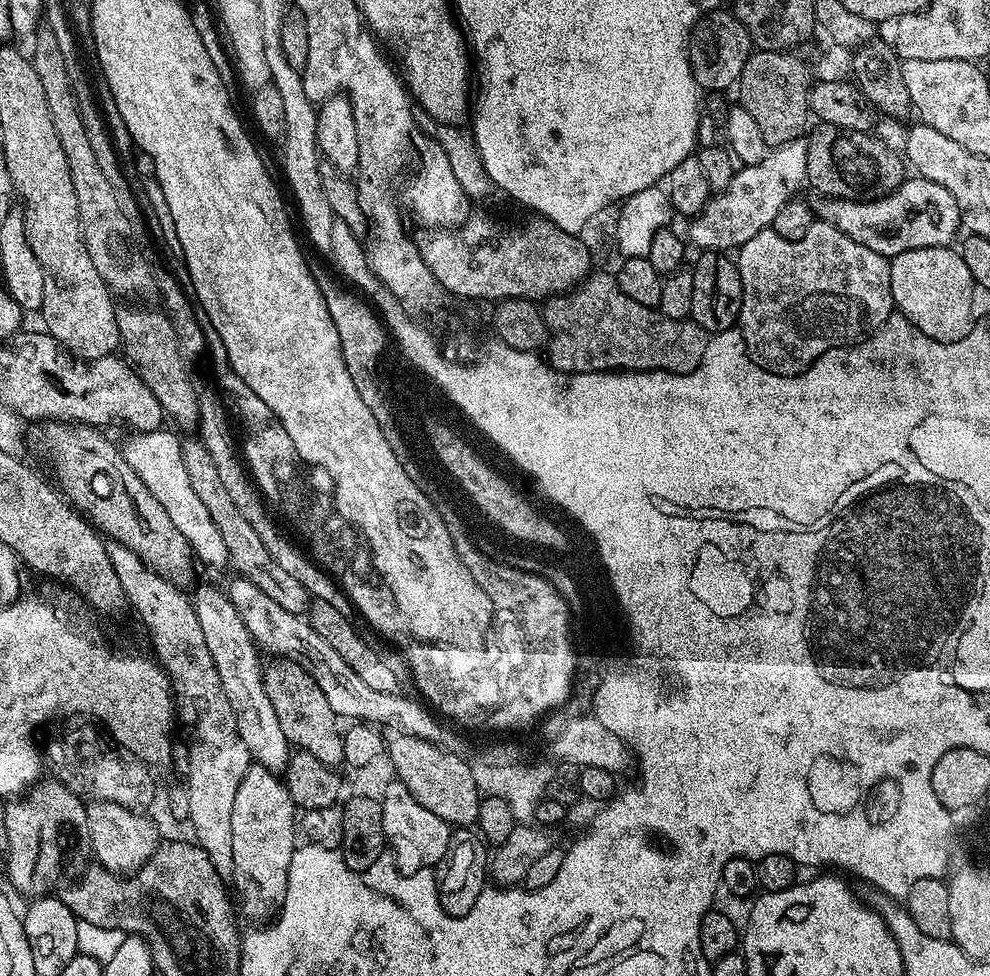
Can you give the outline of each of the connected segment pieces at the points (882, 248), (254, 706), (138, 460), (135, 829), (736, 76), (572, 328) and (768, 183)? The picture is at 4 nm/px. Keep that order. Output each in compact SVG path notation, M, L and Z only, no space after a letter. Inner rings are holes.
M906 178L892 193L877 200L820 198L817 201L814 212L823 223L833 224L842 234L854 238L854 242L862 242L862 246L870 246L870 250L889 258L906 250L951 245L957 239L956 231L962 228L960 211L954 198L950 198L950 190L923 178Z
M204 584L196 593L191 593L190 599L198 614L198 626L202 626L202 635L206 638L210 658L214 658L214 666L218 666L222 690L226 690L226 698L230 698L230 707L238 722L238 734L242 734L246 750L253 761L263 768L277 774L283 773L288 767L290 745L286 734L282 734L282 726L278 726L278 714L274 714L274 705L266 694L264 668L260 664L261 653L250 630L246 630L246 622L242 622L238 610L221 589L219 592L218 589Z
M168 431L132 434L132 437L125 444L122 444L124 457L131 468L138 473L142 482L146 484L146 490L150 490L150 494L154 494L154 498L158 498L158 502L162 502L166 514L170 514L170 522L174 522L174 526L178 526L182 538L186 538L186 542L191 546L199 563L201 560L202 563L209 564L212 568L220 568L224 563L227 565L230 560L226 542L222 542L222 534L218 534L218 526L214 526L214 518L210 518L210 510L206 510L202 498L198 498L198 494L194 494L194 486L190 486L190 474L186 474L186 466L182 462L184 450L181 439L176 438L175 431L172 431L173 433Z
M96 800L88 804L90 842L95 863L108 872L135 874L149 860L162 843L160 832L152 820L147 820L135 807Z
M717 10L692 29L688 37L688 61L696 79L697 89L709 92L724 92L740 79L749 56L754 51L752 35L742 26L735 14L728 10Z
M597 271L576 285L571 292L553 296L543 305L542 313L548 327L547 363L559 372L692 372L702 362L710 333L692 319L666 318L659 308L642 306L634 298L626 298L615 275Z
M801 138L784 143L780 148L771 149L764 160L760 163L743 165L736 171L730 185L722 192L715 193L708 199L705 207L690 221L688 230L689 243L698 246L701 251L723 251L730 252L739 249L754 238L766 227L771 227L774 217L786 201L797 195L796 187L805 183L808 171L806 170L806 154L808 153L808 141Z

